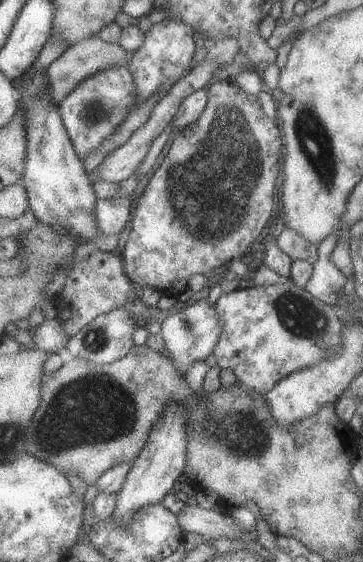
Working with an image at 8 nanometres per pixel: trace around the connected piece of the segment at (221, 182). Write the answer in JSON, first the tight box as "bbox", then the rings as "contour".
{"bbox":[123,80,284,296],"contour":[[[214,80],[207,87],[209,94],[207,106],[197,122],[185,126],[183,130],[176,134],[176,139],[172,144],[164,163],[157,170],[152,179],[147,179],[139,195],[137,214],[133,222],[132,233],[123,253],[126,261],[128,276],[134,281],[136,287],[140,289],[147,286],[153,286],[161,290],[164,295],[180,296],[188,288],[188,280],[193,274],[208,275],[209,270],[219,268],[221,264],[225,265],[227,260],[233,261],[233,258],[243,258],[243,254],[248,252],[251,244],[254,245],[262,241],[265,236],[264,228],[272,216],[278,216],[279,205],[275,202],[275,188],[277,188],[277,178],[281,174],[281,157],[284,151],[283,134],[276,118],[271,119],[261,108],[258,96],[243,92],[232,80]]]}

